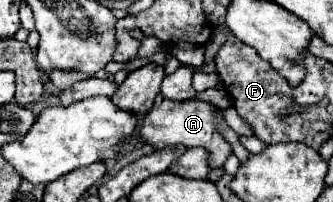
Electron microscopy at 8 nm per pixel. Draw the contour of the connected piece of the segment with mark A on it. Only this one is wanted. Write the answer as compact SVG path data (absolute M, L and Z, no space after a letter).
M159 94L151 112L147 112L145 118L141 120L139 136L143 142L151 144L155 150L175 146L175 144L183 144L187 148L201 146L209 152L209 158L207 158L209 168L221 168L227 154L231 152L231 146L215 130L215 110L217 108L213 104L207 104L207 102L199 102L199 100L173 102L173 100L165 98L163 94Z

